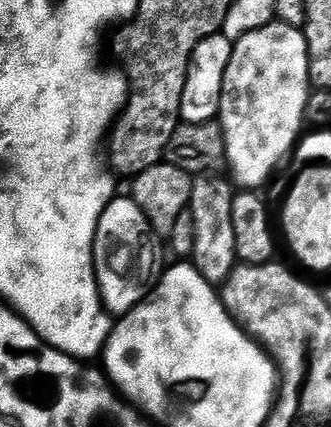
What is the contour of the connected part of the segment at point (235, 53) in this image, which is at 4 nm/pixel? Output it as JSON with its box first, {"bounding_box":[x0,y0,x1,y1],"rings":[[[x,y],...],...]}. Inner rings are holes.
{"bounding_box":[219,21,312,190],"rings":[[[273,21],[265,28],[248,32],[233,43],[230,66],[223,80],[224,101],[220,103],[219,121],[227,144],[226,162],[231,166],[235,183],[242,181],[246,190],[258,190],[271,181],[280,161],[295,149],[307,117],[308,99],[312,93],[309,74],[309,42],[301,29]]]}

